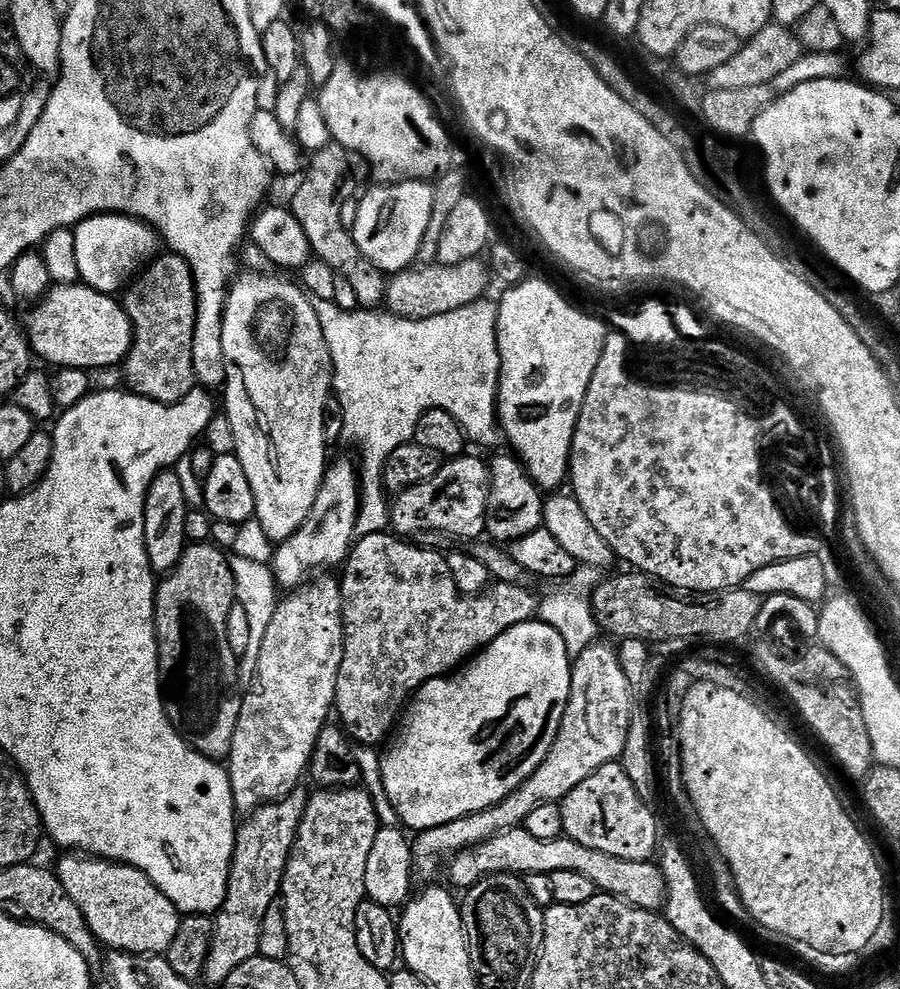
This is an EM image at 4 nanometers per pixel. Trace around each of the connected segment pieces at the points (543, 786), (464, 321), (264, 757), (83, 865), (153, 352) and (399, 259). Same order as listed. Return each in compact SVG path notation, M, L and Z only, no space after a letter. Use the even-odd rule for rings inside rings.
M603 642L589 646L580 656L575 657L572 666L572 685L566 710L552 748L546 754L542 766L520 788L515 788L505 800L484 812L475 812L458 818L449 824L437 828L427 828L411 841L412 863L415 871L436 872L445 863L444 852L455 854L472 844L481 844L489 840L495 832L505 828L518 828L523 825L526 814L534 806L555 804L566 798L574 786L586 782L594 770L619 761L626 746L626 734L630 730L634 697L632 687L622 670L620 653ZM444 860L444 861L443 861Z
M485 298L462 310L438 314L438 318L402 320L380 310L347 312L330 300L312 300L312 306L322 322L322 334L332 359L332 388L342 406L344 419L343 443L353 444L360 451L360 509L356 518L357 537L388 532L392 523L390 496L384 486L386 462L398 446L413 443L416 427L430 408L444 408L458 422L469 441L492 448L501 443L502 433L496 410L496 392L500 389L500 355L496 341L498 304Z
M320 574L285 596L288 597L285 600L283 597L277 603L274 618L270 618L270 626L266 626L266 638L262 638L258 670L251 689L253 692L240 701L232 755L226 761L232 797L237 813L240 814L251 814L264 804L282 800L297 789L299 784L296 783L309 771L318 734L329 723L330 713L336 703L338 670L342 666L344 653L344 611L340 580L332 577L332 574Z
M76 854L61 856L64 857L60 865L54 868L56 876L62 886L66 886L66 894L74 898L90 930L105 949L137 952L140 956L167 953L170 942L174 942L174 934L178 934L182 914L174 902L170 902L154 882L150 882L145 872L128 864L118 864L115 860L81 858Z
M175 254L164 255L157 255L123 293L124 312L132 324L132 345L122 371L128 383L125 384L127 391L154 402L176 404L186 398L196 384L192 361L196 284L192 280L192 267L186 260Z
M407 180L404 184L390 184L387 186L373 187L373 192L368 192L364 197L359 197L357 221L351 233L358 250L362 250L365 260L374 262L385 274L395 274L411 269L417 263L420 247L424 237L429 235L433 227L432 197L433 185L422 180Z

